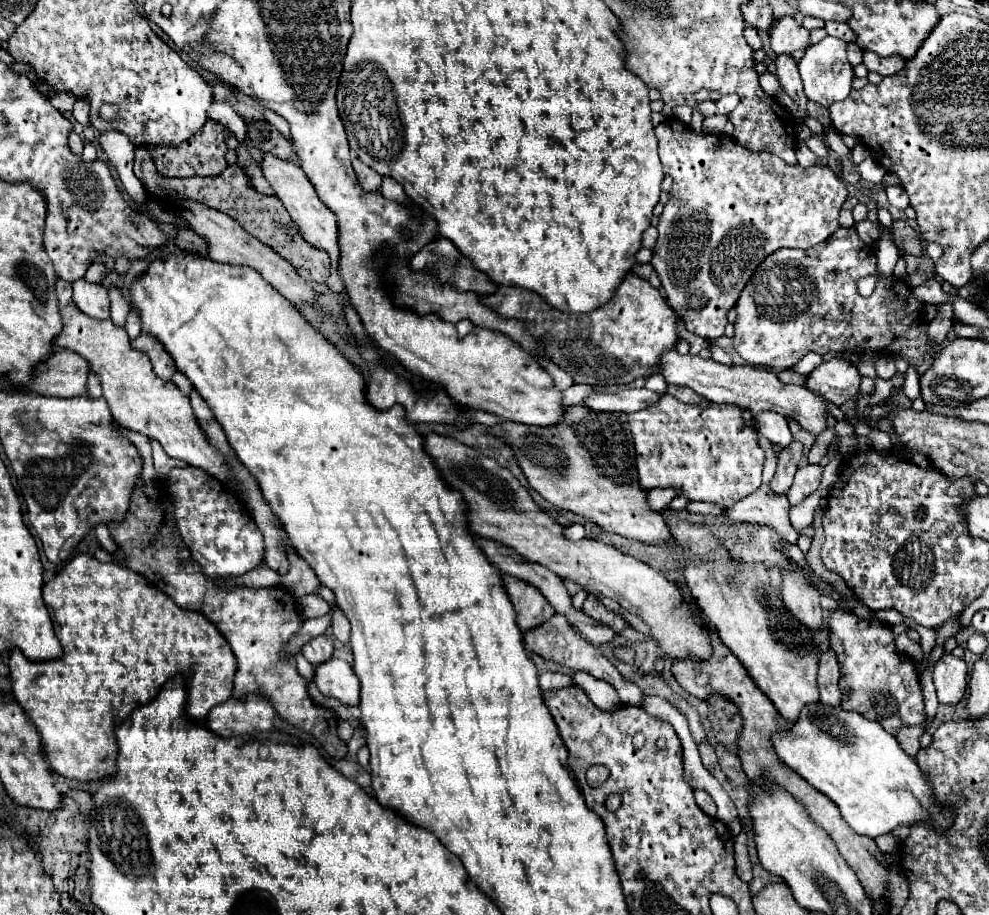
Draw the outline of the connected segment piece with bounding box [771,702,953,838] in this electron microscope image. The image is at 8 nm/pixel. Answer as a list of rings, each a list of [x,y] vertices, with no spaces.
[[[815,702],[801,710],[799,718],[789,726],[789,730],[773,732],[771,742],[779,760],[791,770],[795,770],[801,778],[805,778],[813,788],[829,796],[839,806],[845,822],[859,834],[877,838],[881,834],[891,832],[899,824],[911,826],[923,818],[935,818],[939,830],[945,830],[953,820],[951,812],[937,810],[929,782],[925,780],[925,774],[921,774],[921,768],[917,766],[915,758],[907,756],[895,736],[887,734],[883,726],[879,726],[879,722],[871,722],[861,714],[847,712],[839,706]]]

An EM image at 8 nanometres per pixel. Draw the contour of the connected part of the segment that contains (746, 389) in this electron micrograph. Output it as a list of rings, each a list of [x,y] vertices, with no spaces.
[[[665,350],[661,354],[659,364],[655,366],[655,374],[661,374],[665,382],[671,386],[689,386],[695,390],[699,396],[709,398],[711,402],[719,404],[735,404],[741,408],[749,408],[753,414],[759,410],[775,410],[783,416],[791,416],[801,424],[801,428],[821,434],[827,424],[825,424],[825,414],[827,414],[827,400],[813,394],[807,390],[807,386],[793,386],[793,384],[783,384],[773,370],[757,368],[757,366],[727,366],[715,360],[707,360],[701,356],[681,356],[677,350]]]

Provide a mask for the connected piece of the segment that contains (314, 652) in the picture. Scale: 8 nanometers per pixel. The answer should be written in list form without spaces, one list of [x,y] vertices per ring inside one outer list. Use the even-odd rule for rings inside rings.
[[[317,636],[313,640],[309,640],[303,648],[301,648],[301,654],[313,664],[321,664],[321,662],[327,662],[331,656],[333,656],[333,640],[329,636]]]

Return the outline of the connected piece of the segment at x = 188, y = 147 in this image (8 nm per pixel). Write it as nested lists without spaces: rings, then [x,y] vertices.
[[[207,120],[203,130],[199,130],[199,134],[195,134],[195,138],[189,138],[187,142],[183,142],[179,146],[149,146],[149,150],[155,160],[157,170],[163,176],[175,176],[175,178],[217,176],[227,168],[227,160],[225,160],[227,134],[229,134],[229,130],[223,124],[219,124],[215,120]]]

